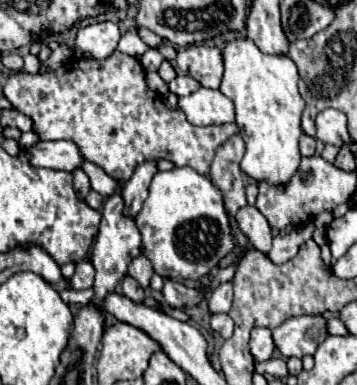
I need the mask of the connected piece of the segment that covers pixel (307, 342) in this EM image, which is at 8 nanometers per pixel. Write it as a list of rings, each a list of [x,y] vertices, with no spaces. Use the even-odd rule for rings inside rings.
[[[322,315],[292,317],[280,327],[272,329],[276,349],[284,357],[314,355],[318,343],[326,337],[326,319]]]

